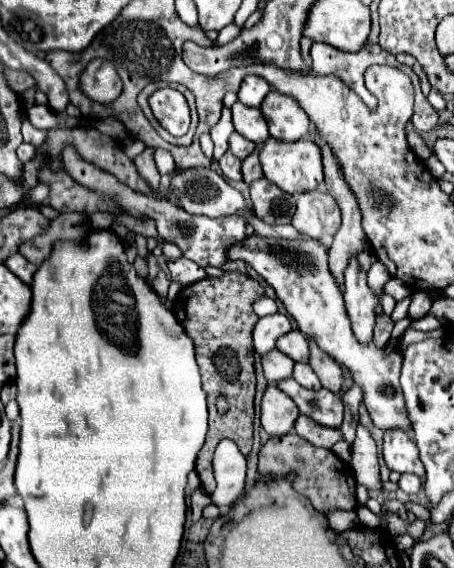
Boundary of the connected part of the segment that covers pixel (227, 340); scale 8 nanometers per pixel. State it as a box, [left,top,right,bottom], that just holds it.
[173,270,265,492]

